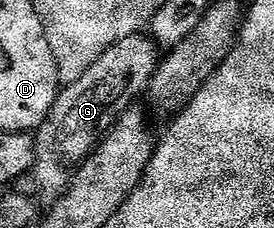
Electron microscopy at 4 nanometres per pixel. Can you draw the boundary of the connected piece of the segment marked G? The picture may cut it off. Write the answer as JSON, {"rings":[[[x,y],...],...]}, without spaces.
{"rings":[[[137,33],[120,39],[84,71],[76,83],[59,92],[53,107],[33,134],[34,168],[32,170],[43,206],[49,207],[66,194],[75,171],[98,148],[102,138],[118,121],[118,116],[147,92],[160,60],[160,50],[149,36]]]}

